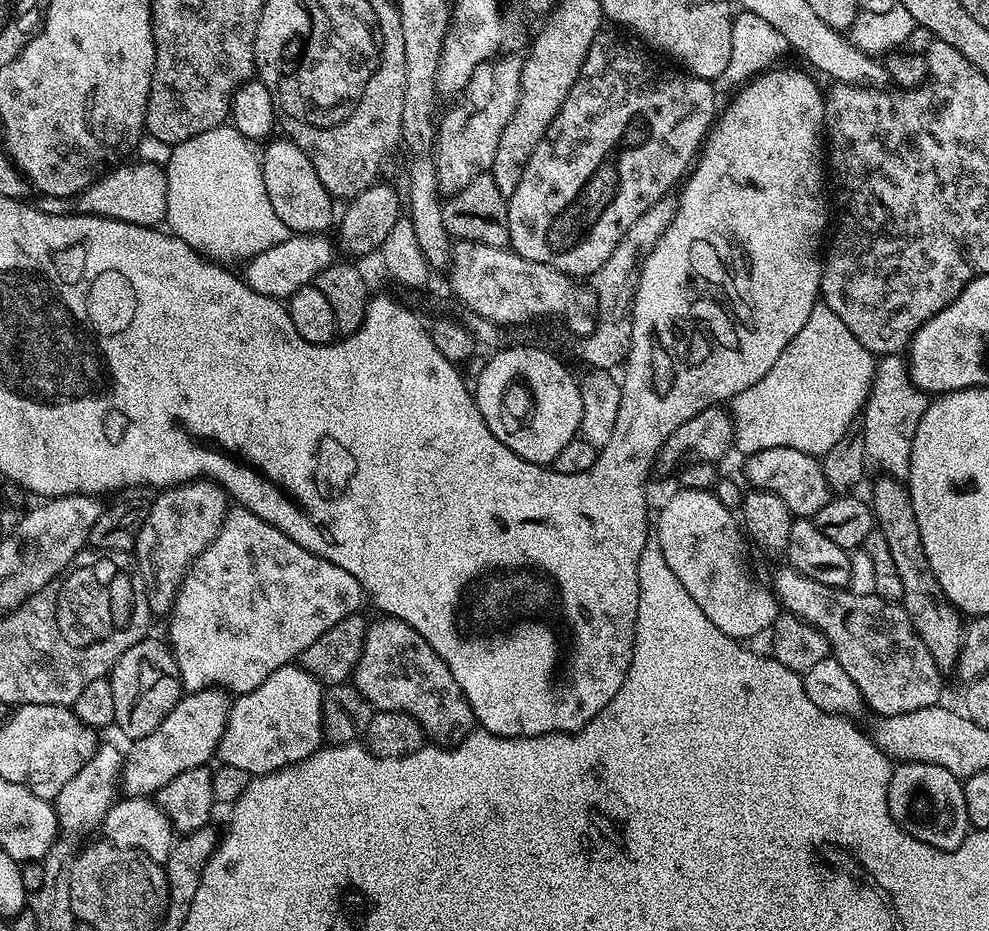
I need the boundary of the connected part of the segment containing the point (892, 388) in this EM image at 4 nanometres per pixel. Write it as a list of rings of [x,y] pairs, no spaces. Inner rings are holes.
[[[903,355],[882,356],[876,360],[876,373],[872,376],[872,389],[862,409],[864,455],[880,467],[885,476],[904,482],[908,479],[908,463],[912,453],[912,439],[918,422],[928,409],[929,397],[912,383],[910,364]]]

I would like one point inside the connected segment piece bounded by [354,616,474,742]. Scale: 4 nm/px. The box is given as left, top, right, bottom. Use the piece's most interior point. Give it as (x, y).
(398, 671)

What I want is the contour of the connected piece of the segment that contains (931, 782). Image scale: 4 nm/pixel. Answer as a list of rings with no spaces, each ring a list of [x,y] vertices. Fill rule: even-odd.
[[[906,762],[893,769],[888,787],[888,811],[904,832],[931,848],[953,852],[962,844],[970,831],[967,805],[963,783],[943,767]]]

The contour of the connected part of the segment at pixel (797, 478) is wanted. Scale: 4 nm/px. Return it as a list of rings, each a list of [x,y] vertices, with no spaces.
[[[771,448],[758,450],[747,457],[744,464],[744,476],[753,489],[761,488],[786,502],[793,517],[812,518],[830,498],[830,489],[822,474],[822,466],[817,457],[793,448]]]

